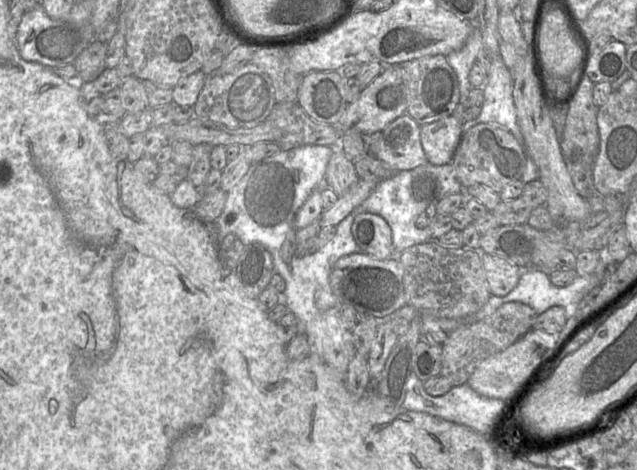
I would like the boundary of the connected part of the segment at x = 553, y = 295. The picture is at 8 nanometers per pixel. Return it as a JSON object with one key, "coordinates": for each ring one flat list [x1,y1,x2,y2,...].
{"coordinates":[[605,248,599,250,600,261,594,272,590,274,579,274,574,281,564,287,554,285,547,272,537,268,524,269,517,286,506,296,503,296,503,303,505,302,521,302,532,307,538,314,545,312,553,306,561,306,566,309,571,309,575,306,588,292,598,286,606,276,607,266,610,264,619,264,614,262]]}

